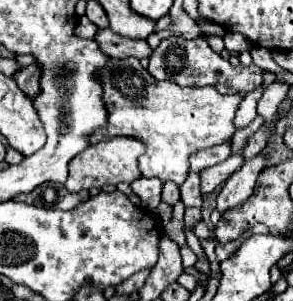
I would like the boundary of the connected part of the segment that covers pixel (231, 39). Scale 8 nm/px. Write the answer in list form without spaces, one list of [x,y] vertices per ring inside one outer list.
[[[227,33],[225,37],[223,37],[223,41],[225,41],[225,49],[229,51],[229,53],[243,53],[243,51],[249,51],[253,45],[245,39],[245,37],[241,37],[239,33]]]

